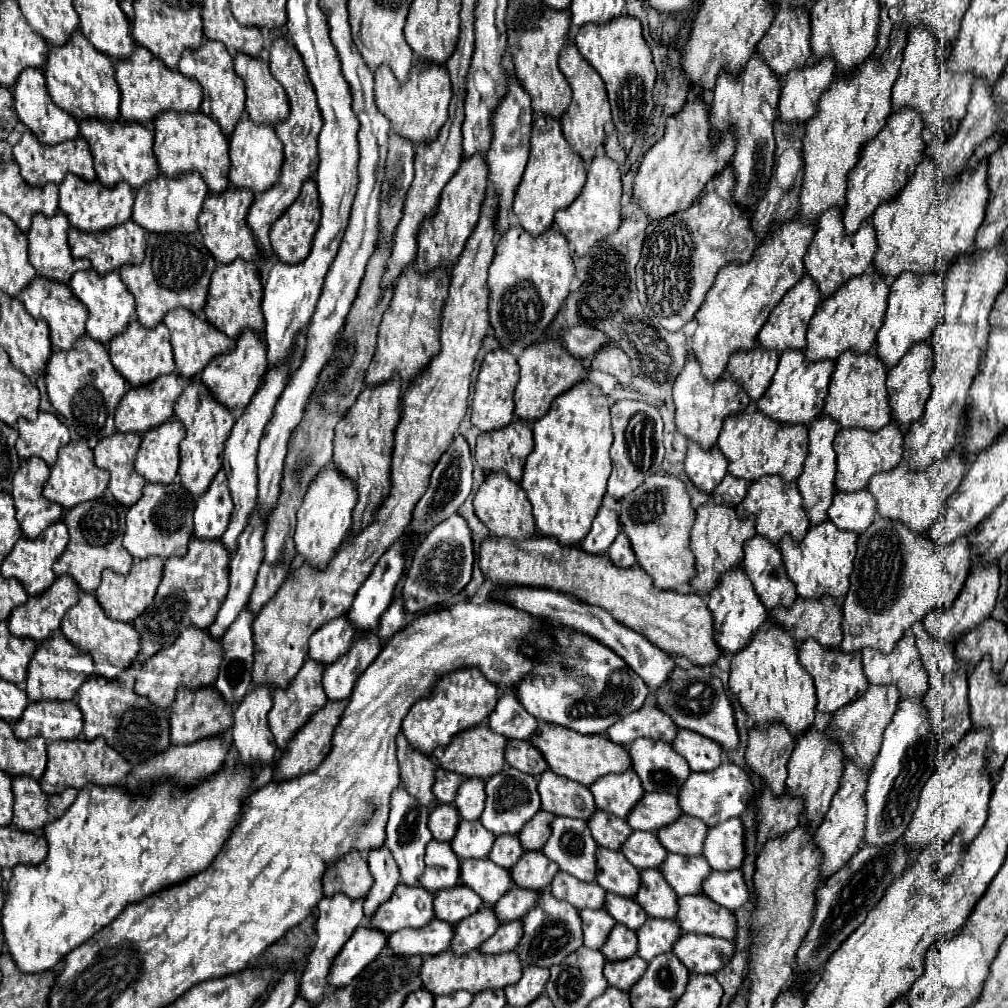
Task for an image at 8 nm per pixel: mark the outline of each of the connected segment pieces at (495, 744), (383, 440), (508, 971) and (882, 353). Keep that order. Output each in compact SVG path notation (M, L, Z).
M481 723L481 725L475 725L471 729L465 729L457 737L453 737L453 741L445 749L441 747L435 753L435 757L439 759L441 767L447 769L447 771L455 771L455 773L461 773L465 777L489 779L491 775L499 773L507 765L507 761L505 761L507 743L509 743L509 739L505 735L493 733L493 729L489 729L489 725Z
M399 375L381 383L365 385L355 403L347 409L341 421L335 427L335 455L333 463L339 471L351 477L357 483L359 501L353 509L353 525L349 533L359 533L363 525L369 525L375 509L381 505L383 497L389 495L389 467L391 467L391 449L393 449L393 431L399 423L401 413L401 389L403 381Z
M479 949L457 955L453 951L445 951L433 957L425 957L425 965L421 967L421 979L425 981L425 989L429 989L433 995L449 995L459 989L479 993L485 989L503 989L507 985L513 985L521 979L523 965L517 957L517 951L497 953L497 955L485 955Z
M901 273L891 285L889 307L885 313L885 321L881 331L877 333L877 355L885 361L887 367L899 363L899 359L911 349L911 345L925 341L933 333L933 325L937 325L943 309L943 279L939 273Z

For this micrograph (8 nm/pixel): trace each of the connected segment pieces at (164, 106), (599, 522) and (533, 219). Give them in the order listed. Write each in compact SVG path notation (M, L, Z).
M137 47L137 53L125 61L117 61L117 83L121 85L121 119L151 125L159 113L187 111L195 113L203 103L203 87L193 77L185 77L179 69L169 69L149 49Z
M589 379L553 399L549 411L533 425L535 447L527 457L521 479L521 487L533 505L537 531L555 537L565 547L581 543L581 549L587 553L607 553L609 545L621 533L617 513L601 507L607 479L611 475L609 447L613 443L613 433L609 407L611 401Z
M541 115L533 121L533 133L531 133L531 151L529 151L529 163L523 173L521 185L517 189L515 201L513 201L513 213L517 215L519 223L533 235L541 235L553 225L553 215L559 209L565 209L573 199L579 197L581 187L587 181L585 163L581 157L577 157L563 133L557 119L549 115Z

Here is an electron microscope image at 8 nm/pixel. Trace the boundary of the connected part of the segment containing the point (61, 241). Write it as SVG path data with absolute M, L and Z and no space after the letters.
M37 213L37 217L33 217L33 225L27 231L27 239L29 239L29 261L35 267L39 277L45 277L49 281L57 281L67 285L69 279L73 277L75 271L79 269L89 269L91 261L89 259L75 259L69 251L69 243L67 243L67 233L69 233L69 219L63 213L57 213L55 217L45 217L41 213Z

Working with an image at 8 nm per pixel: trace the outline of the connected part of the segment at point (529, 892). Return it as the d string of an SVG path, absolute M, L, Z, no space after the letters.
M513 887L509 893L505 893L497 905L495 905L495 913L499 917L501 923L505 921L513 921L513 919L521 919L529 909L533 909L539 901L543 891L537 889L521 889L521 887Z

